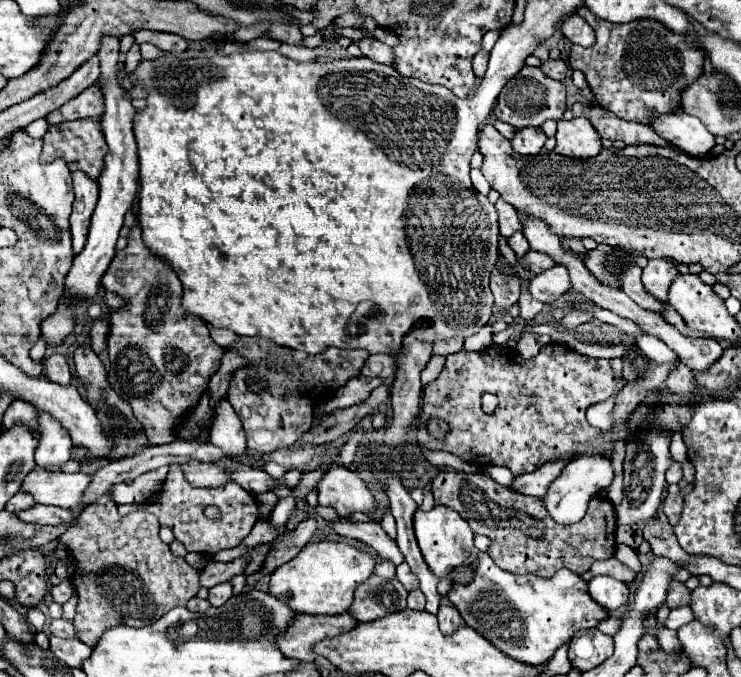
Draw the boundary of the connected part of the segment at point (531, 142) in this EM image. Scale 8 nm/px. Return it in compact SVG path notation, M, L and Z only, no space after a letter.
M523 127L515 131L513 137L513 149L521 155L537 155L545 143L545 133L541 131L541 127Z

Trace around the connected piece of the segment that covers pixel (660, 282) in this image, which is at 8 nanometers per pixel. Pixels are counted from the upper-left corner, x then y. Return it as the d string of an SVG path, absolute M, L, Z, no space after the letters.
M653 259L643 269L643 285L651 295L667 301L667 291L677 275L679 271L673 259Z

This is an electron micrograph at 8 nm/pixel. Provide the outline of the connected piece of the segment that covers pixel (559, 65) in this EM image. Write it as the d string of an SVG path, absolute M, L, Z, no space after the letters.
M547 59L547 61L543 61L541 63L541 67L539 67L547 77L551 77L551 79L557 79L557 81L563 81L563 77L567 75L567 71L569 71L569 67L567 67L567 63L565 61L561 61L561 59Z

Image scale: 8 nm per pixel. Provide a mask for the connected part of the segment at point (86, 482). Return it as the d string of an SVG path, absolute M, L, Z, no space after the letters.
M35 467L23 481L23 491L29 491L37 503L57 505L63 509L83 507L85 489L91 485L91 477L87 473L57 473L45 475L39 467Z

